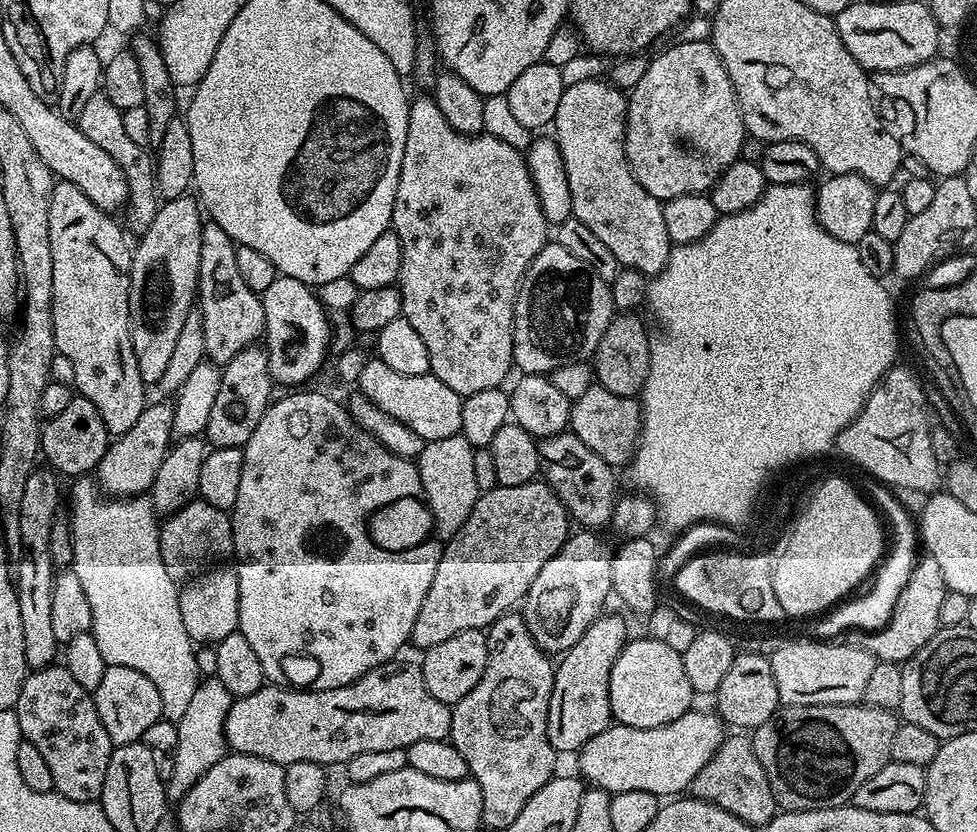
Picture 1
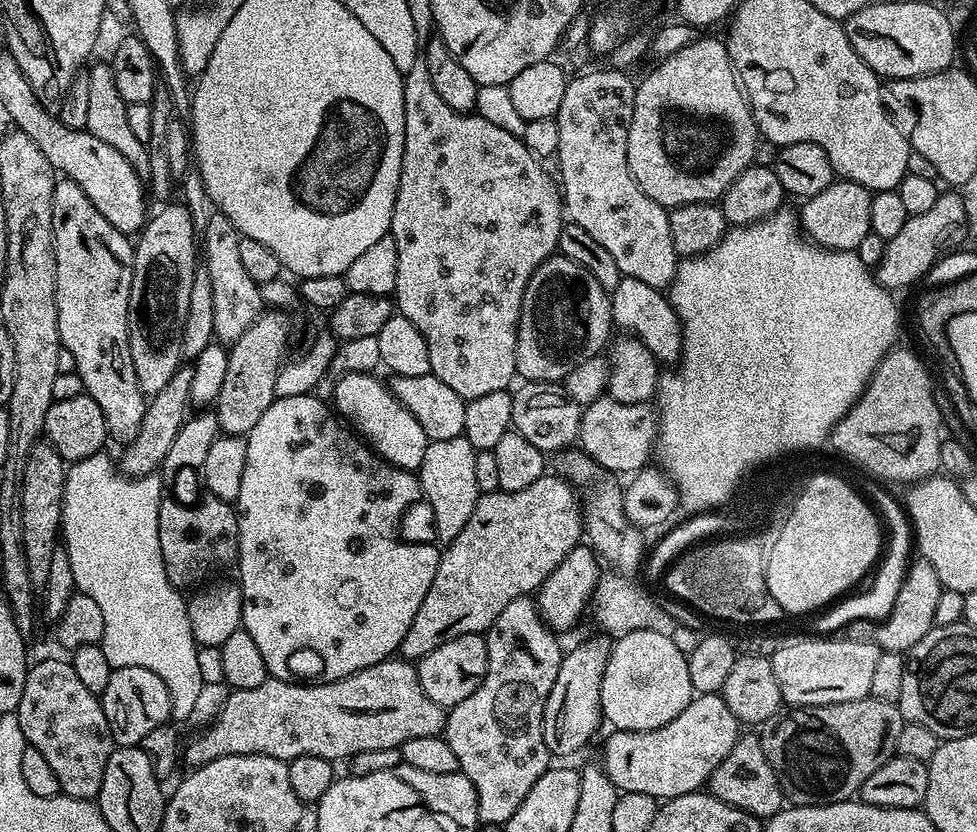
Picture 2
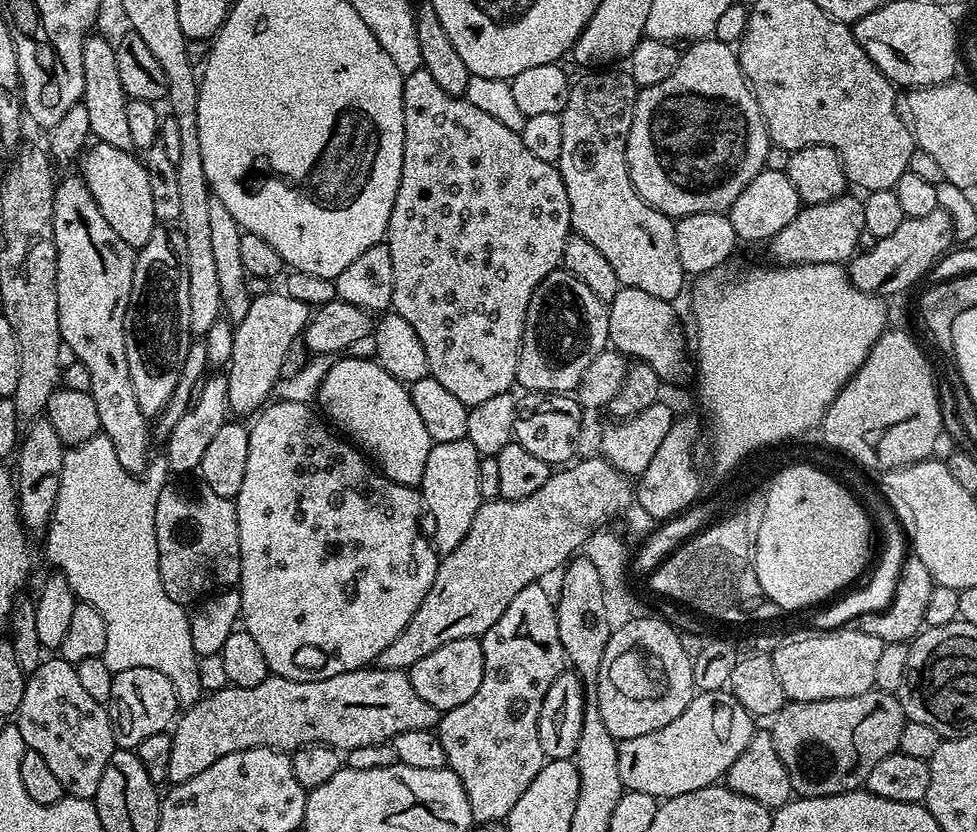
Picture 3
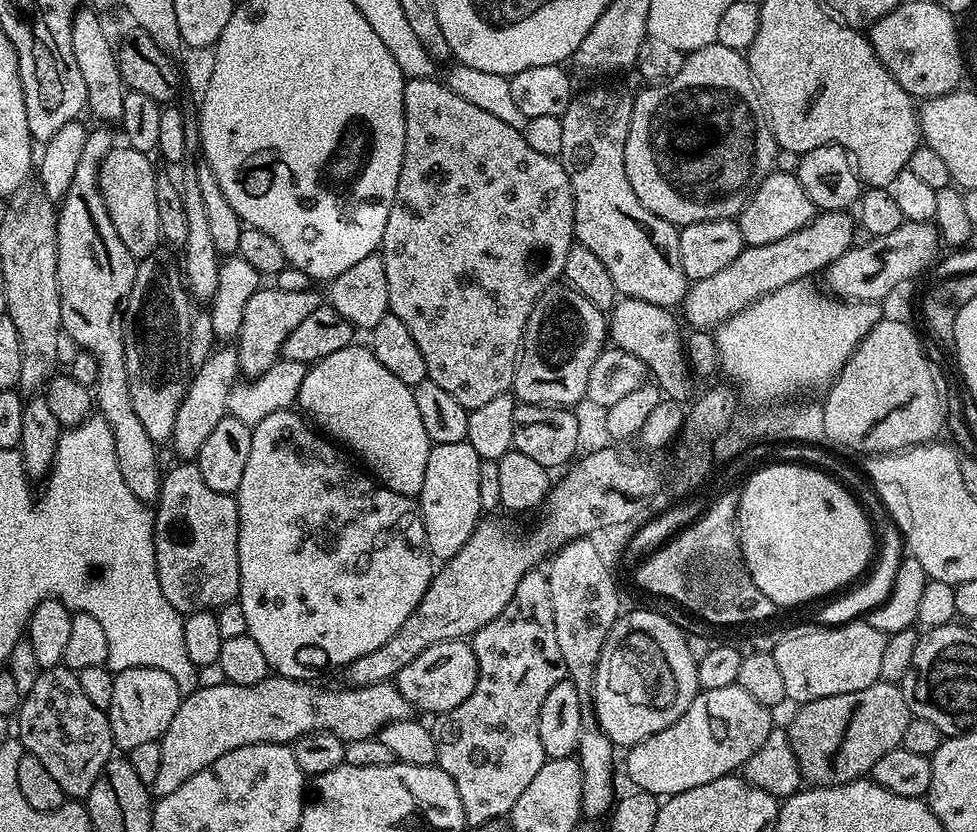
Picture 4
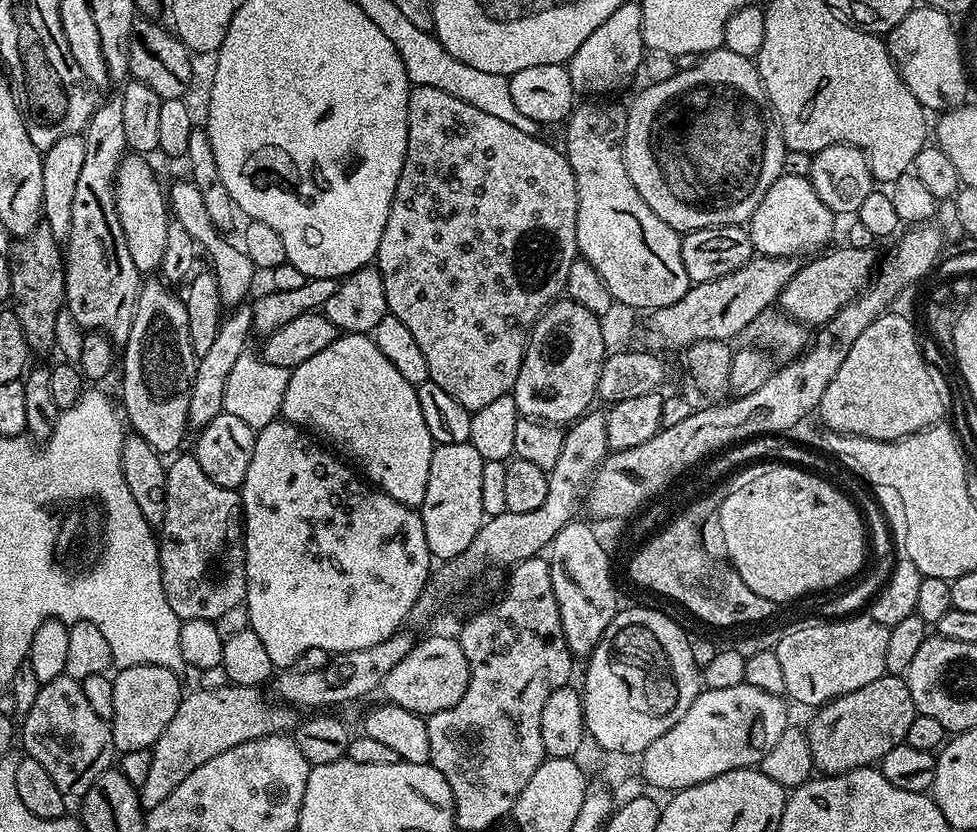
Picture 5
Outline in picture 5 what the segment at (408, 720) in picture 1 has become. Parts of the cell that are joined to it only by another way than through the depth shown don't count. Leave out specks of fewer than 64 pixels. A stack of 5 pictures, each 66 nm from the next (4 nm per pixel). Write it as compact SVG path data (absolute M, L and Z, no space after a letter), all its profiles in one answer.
M229 683L223 687L200 688L189 696L188 693L181 695L174 718L170 718L166 730L162 730L150 749L150 770L146 773L146 782L138 789L141 808L147 810L158 806L158 802L162 802L162 798L166 798L166 794L170 794L170 790L182 782L182 778L198 770L202 762L210 762L210 758L218 758L218 754L252 739L295 729L298 723L297 709L283 702L268 701L260 688Z

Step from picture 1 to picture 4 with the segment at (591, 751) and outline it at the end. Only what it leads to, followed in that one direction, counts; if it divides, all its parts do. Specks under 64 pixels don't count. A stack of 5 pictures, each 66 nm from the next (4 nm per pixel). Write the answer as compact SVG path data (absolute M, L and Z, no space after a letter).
M737 684L726 686L722 690L700 690L690 702L688 709L666 730L658 730L658 734L650 734L642 742L631 745L627 749L628 757L623 757L622 768L628 771L632 779L633 789L648 792L657 798L677 796L686 790L694 790L694 786L706 786L706 782L714 782L723 776L733 775L737 770L743 769L744 764L766 742L766 738L773 730L773 713L758 698L750 698L746 690Z

